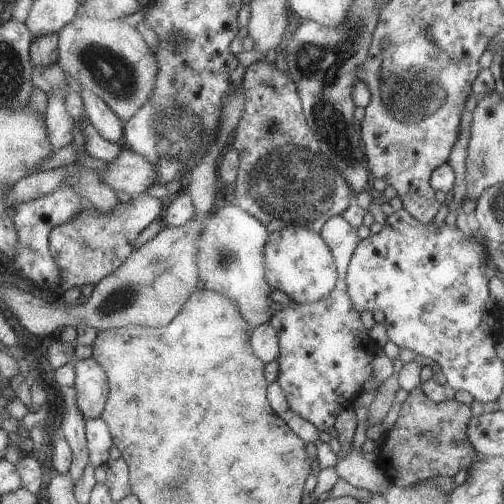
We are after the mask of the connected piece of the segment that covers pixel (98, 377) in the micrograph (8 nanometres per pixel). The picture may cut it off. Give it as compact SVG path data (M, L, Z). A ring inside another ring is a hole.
M90 357L77 360L74 369L74 400L79 412L85 420L100 417L108 398L108 383L103 368Z

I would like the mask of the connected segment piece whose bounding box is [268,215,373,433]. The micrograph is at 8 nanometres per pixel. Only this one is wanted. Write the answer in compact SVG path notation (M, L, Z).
M340 215L330 217L318 233L325 245L329 248L334 259L336 269L336 284L326 298L320 299L315 303L281 304L281 310L273 311L268 324L278 335L278 378L276 383L282 389L287 405L303 421L315 426L318 432L327 433L333 427L337 412L343 406L351 405L354 399L362 392L362 384L373 376L370 364L373 350L367 350L367 333L360 320L360 314L354 310L353 304L349 299L345 278L346 271L360 242L357 237L357 229L351 227Z

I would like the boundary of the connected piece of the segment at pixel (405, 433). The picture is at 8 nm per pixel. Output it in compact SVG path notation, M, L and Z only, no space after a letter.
M418 385L407 394L393 426L383 432L375 463L387 480L400 488L411 487L434 476L454 477L459 470L469 474L476 454L466 434L469 418L470 406L455 402L453 398L441 403L432 402Z

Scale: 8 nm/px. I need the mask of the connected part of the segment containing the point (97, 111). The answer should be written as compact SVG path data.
M81 90L80 98L87 113L87 120L97 130L101 138L116 144L122 137L123 122L95 94Z

